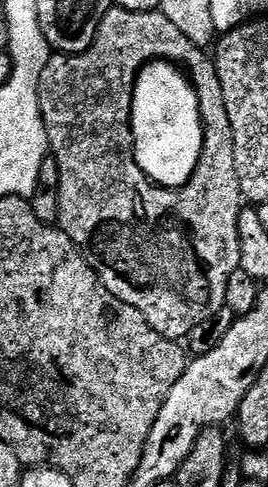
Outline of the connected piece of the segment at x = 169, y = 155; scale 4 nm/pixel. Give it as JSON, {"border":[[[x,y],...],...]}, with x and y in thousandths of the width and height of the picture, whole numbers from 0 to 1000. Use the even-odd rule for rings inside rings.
{"border":[[[578,123],[530,142],[493,218],[500,322],[537,357],[604,386],[683,386],[746,333],[761,267],[739,189],[660,131]]]}

